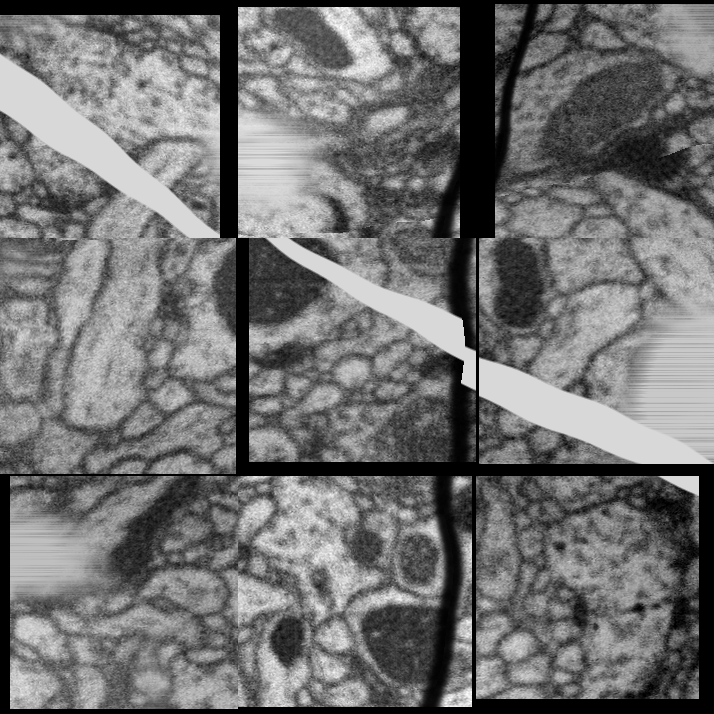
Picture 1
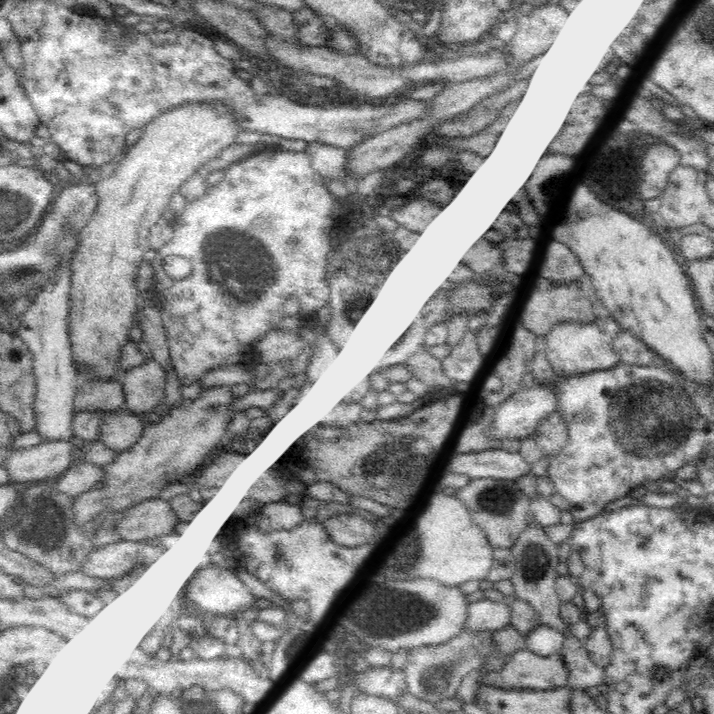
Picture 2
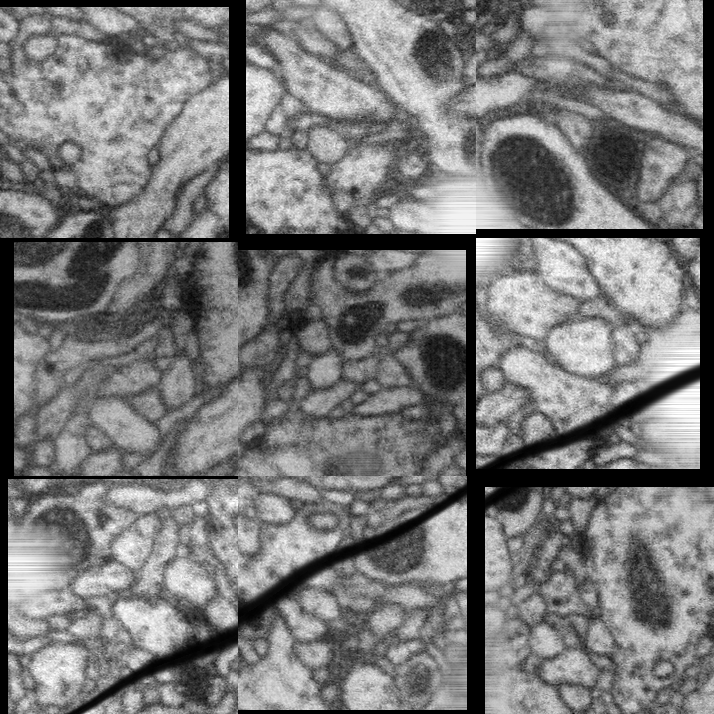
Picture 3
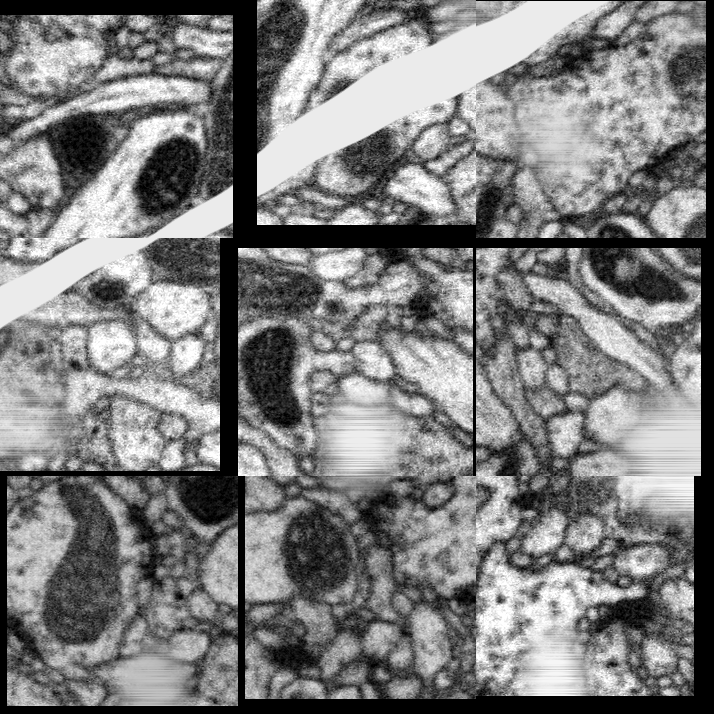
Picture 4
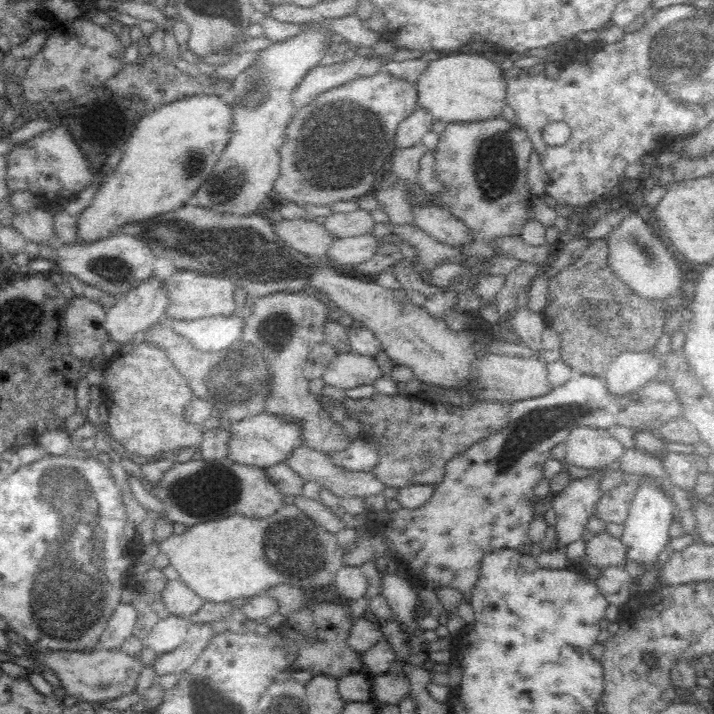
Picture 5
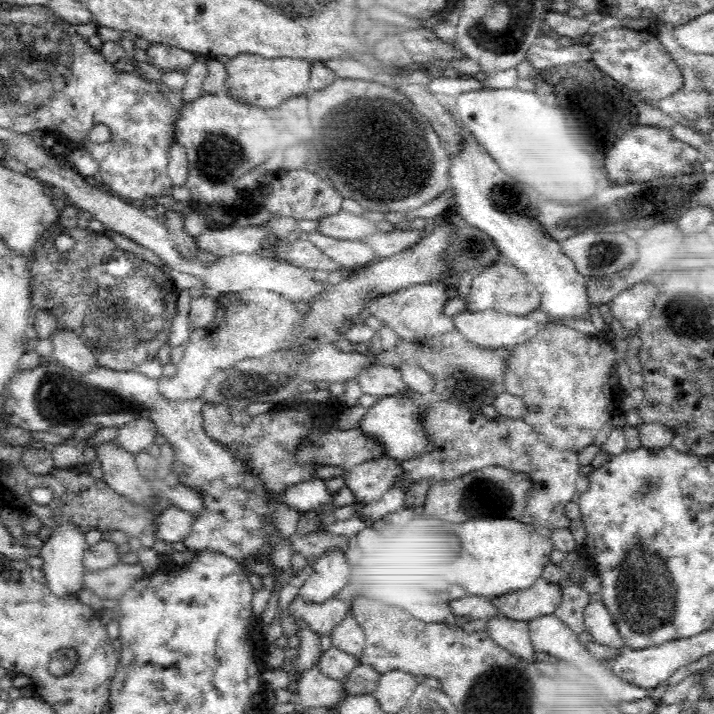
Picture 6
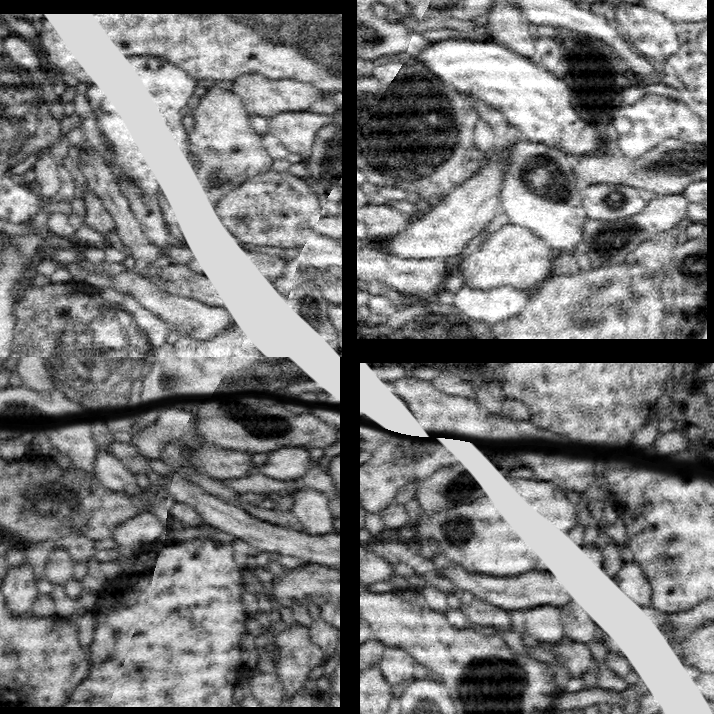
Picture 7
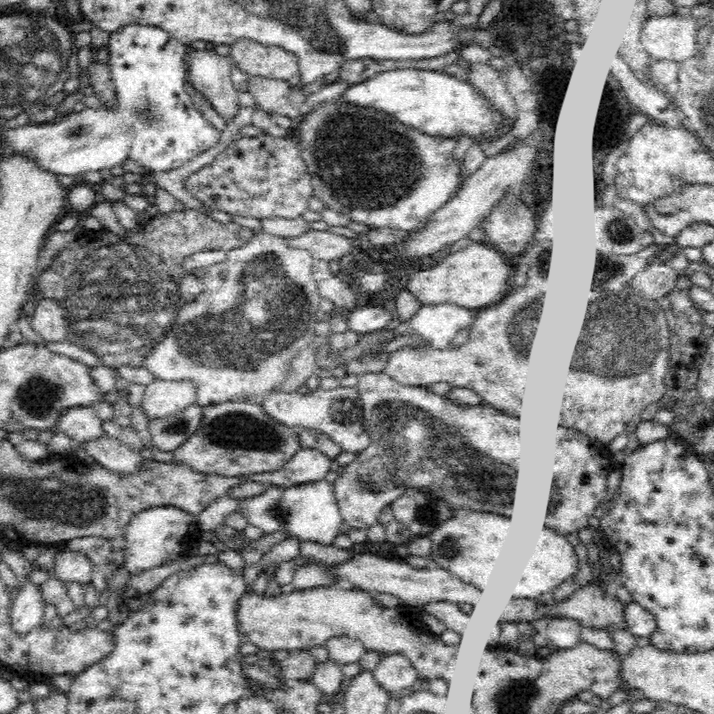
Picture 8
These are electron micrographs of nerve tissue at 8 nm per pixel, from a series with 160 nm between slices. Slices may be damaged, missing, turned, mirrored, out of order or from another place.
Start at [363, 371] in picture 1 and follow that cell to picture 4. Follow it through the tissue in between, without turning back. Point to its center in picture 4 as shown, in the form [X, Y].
[371, 361]

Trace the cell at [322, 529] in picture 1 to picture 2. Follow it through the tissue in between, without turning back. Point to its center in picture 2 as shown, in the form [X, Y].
[315, 565]

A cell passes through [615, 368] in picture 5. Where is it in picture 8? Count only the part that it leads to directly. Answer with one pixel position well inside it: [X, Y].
[49, 322]

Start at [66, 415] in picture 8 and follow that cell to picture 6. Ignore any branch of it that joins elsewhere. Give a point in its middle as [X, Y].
[121, 475]

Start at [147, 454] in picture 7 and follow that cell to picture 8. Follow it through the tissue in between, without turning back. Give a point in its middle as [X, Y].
[169, 433]

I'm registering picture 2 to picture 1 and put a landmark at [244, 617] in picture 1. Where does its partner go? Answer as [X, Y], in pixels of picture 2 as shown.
[259, 620]

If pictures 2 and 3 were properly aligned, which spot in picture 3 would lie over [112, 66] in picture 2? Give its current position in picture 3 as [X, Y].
[120, 88]

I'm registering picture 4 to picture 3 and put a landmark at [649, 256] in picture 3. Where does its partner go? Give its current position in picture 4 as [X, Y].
[28, 238]

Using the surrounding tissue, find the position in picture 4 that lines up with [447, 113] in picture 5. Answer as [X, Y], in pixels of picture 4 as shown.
[475, 119]

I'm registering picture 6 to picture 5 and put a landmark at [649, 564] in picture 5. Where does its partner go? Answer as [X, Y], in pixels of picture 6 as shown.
[64, 564]

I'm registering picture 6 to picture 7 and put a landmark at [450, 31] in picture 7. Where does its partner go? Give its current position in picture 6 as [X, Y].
[432, 70]

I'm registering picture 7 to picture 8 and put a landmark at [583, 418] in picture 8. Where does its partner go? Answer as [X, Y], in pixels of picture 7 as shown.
[590, 426]

